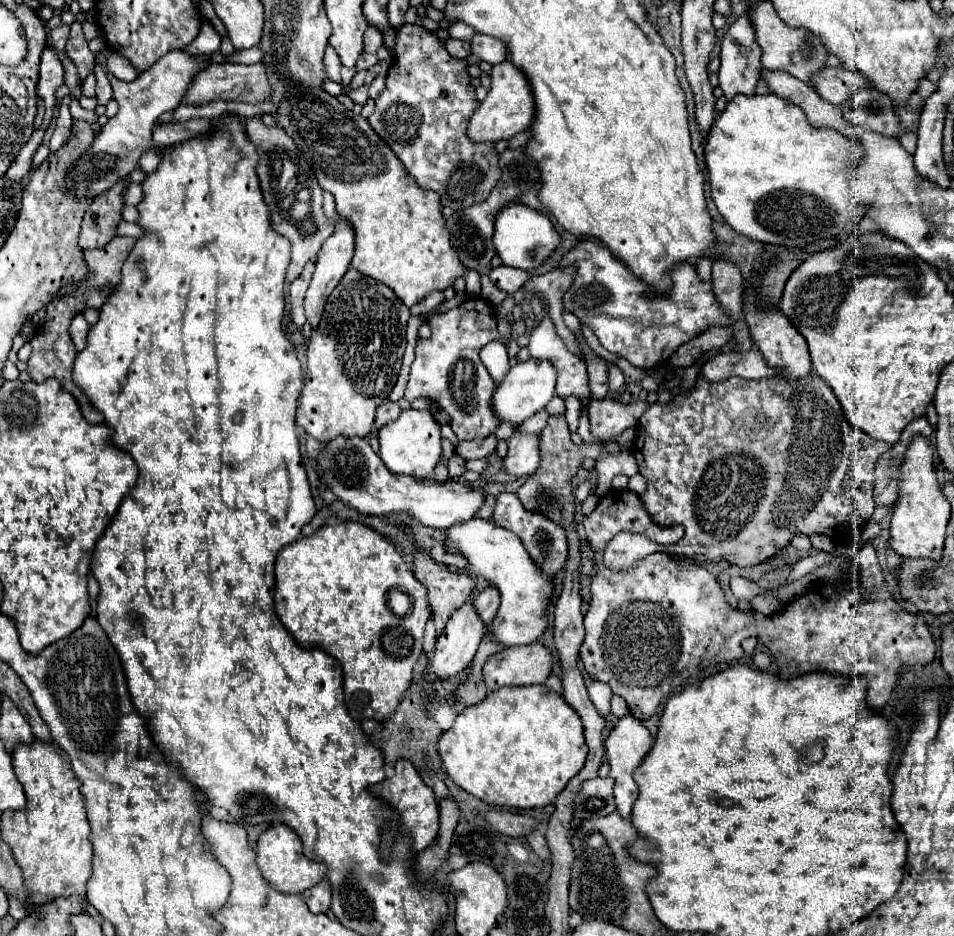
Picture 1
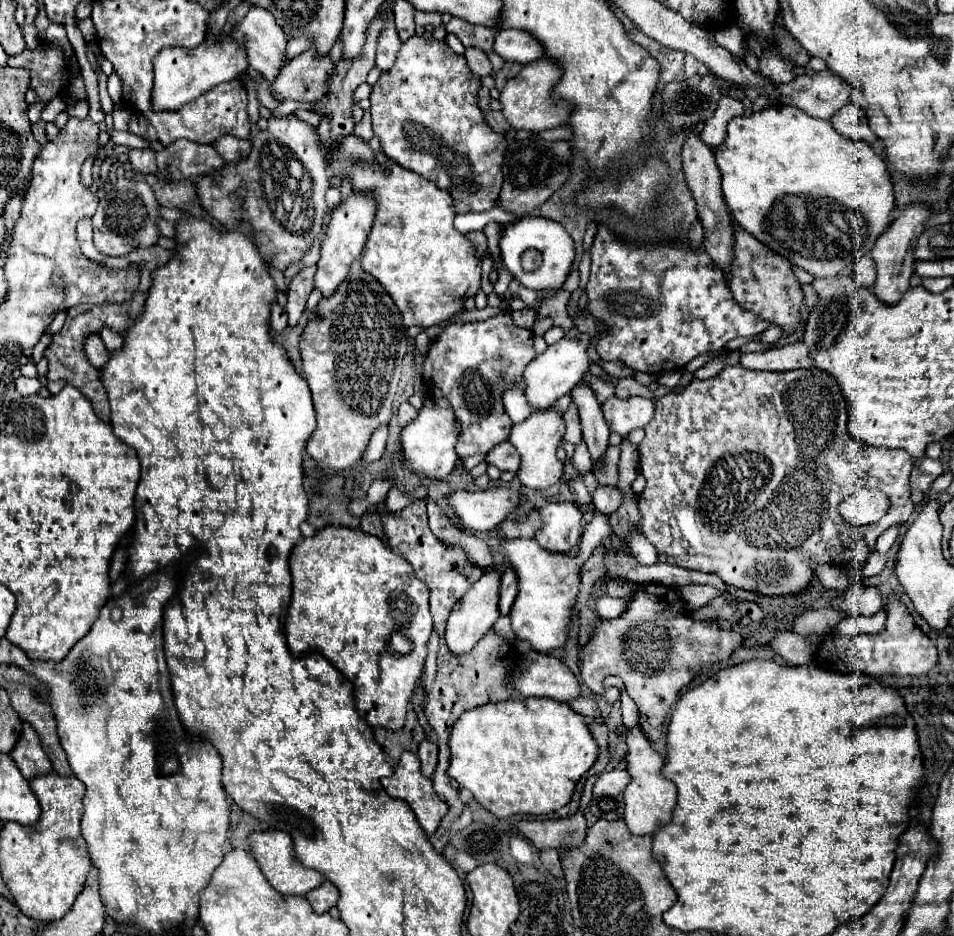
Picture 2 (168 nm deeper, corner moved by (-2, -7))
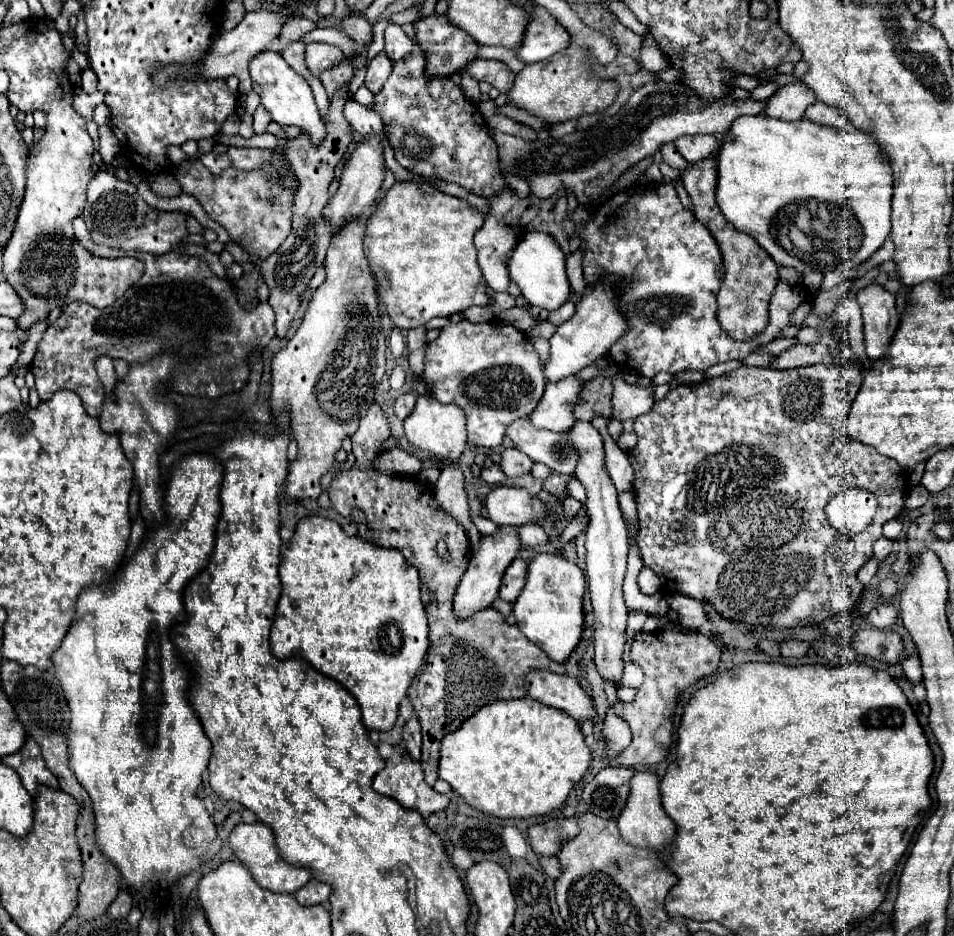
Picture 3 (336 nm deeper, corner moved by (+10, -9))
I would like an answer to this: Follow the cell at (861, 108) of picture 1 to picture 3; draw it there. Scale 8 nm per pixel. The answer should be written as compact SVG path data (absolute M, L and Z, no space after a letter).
M824 102L812 104L812 106L806 110L804 118L808 118L810 122L816 122L816 124L834 128L834 130L838 130L838 128L842 128L842 126L848 124L848 118L846 118L844 114L840 114L838 108L832 108L832 106L824 104Z

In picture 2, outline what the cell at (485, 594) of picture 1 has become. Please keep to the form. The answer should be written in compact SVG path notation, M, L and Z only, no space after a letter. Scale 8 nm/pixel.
M506 566L500 582L500 614L506 616L516 600L516 576L512 576L512 568Z

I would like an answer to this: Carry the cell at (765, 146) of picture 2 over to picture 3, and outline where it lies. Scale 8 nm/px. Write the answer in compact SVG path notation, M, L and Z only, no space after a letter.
M740 116L720 140L716 156L716 202L724 218L752 236L778 266L790 266L802 276L808 272L850 270L868 260L890 234L892 172L876 142L858 128L834 130L806 118L786 122L780 118Z

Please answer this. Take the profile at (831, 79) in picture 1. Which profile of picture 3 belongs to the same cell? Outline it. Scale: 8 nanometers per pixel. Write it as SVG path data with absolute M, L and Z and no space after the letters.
M796 80L778 88L766 100L764 114L780 120L800 120L804 118L804 112L812 102L816 102L816 94L810 88L806 88L804 82Z

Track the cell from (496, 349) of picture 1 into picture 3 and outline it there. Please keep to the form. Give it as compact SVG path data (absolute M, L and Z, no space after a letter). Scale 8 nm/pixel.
M520 418L506 428L506 434L514 446L528 454L534 462L542 462L560 474L574 472L576 452L568 446L564 432L540 432L532 428L526 418Z

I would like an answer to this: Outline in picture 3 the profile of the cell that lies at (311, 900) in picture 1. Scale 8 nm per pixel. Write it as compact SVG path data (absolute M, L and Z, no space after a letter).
M310 880L304 888L300 888L296 892L296 900L302 904L302 906L316 906L316 904L322 904L326 902L330 896L330 888L328 884L324 882L318 882L318 880Z

